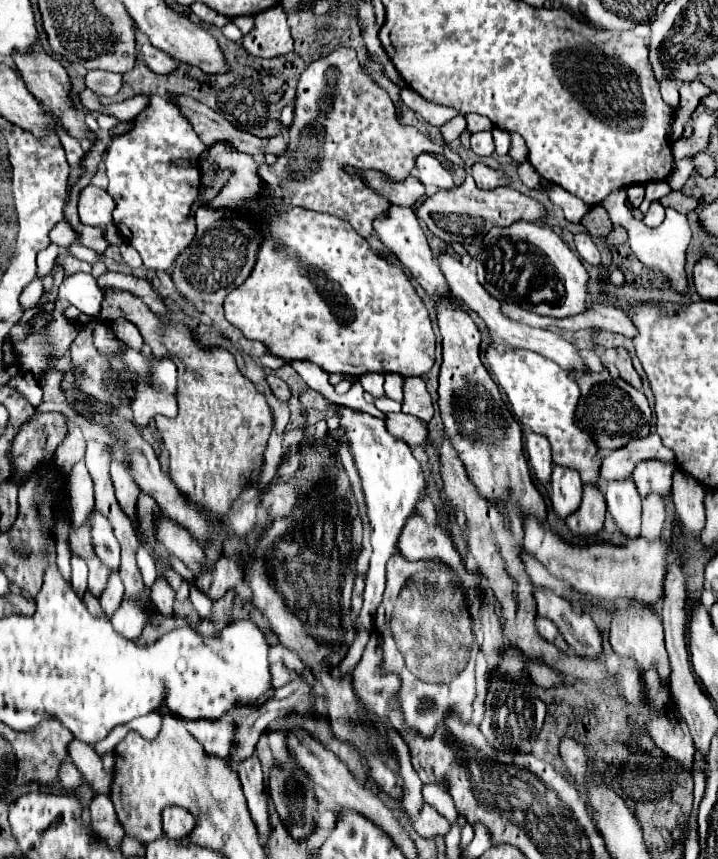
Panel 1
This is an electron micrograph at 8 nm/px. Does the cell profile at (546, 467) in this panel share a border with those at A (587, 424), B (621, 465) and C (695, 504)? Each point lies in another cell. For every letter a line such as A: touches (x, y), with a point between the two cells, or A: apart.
A: apart
B: apart
C: apart

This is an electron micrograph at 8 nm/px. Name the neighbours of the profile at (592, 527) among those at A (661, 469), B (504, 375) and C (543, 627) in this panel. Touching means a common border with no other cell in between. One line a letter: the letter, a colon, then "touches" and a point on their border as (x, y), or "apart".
A: apart
B: touches (593, 483)
C: apart

